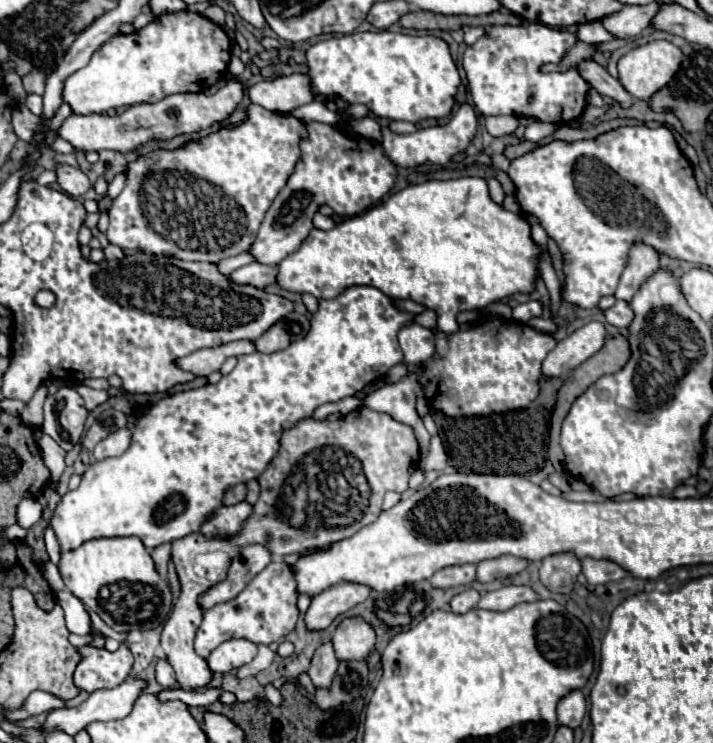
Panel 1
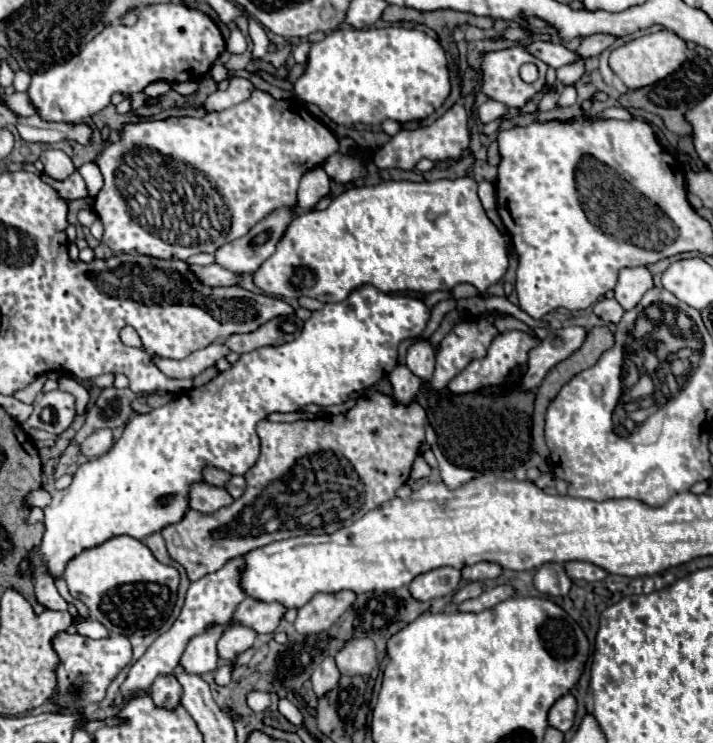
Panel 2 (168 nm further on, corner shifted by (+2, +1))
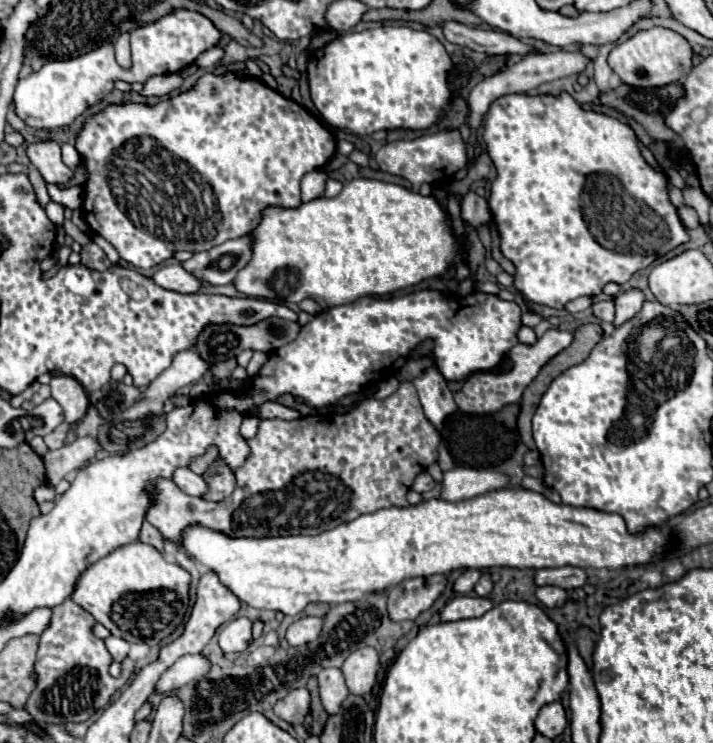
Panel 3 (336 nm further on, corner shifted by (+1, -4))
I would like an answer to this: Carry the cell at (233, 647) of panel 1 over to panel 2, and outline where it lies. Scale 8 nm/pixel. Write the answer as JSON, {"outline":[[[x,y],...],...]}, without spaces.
{"outline":[[[235,625],[229,631],[225,631],[223,637],[219,639],[219,643],[217,643],[219,657],[225,659],[227,663],[233,663],[235,657],[245,653],[247,649],[251,649],[255,645],[255,641],[257,641],[257,633],[253,629]]]}

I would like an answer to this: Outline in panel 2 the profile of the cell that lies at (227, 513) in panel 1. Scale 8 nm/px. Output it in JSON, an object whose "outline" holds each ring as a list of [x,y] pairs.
{"outline":[[[197,483],[197,485],[193,485],[189,499],[191,499],[189,507],[193,511],[205,513],[205,515],[215,513],[217,509],[229,507],[233,503],[233,497],[229,497],[229,493],[225,489],[213,487],[209,483]]]}

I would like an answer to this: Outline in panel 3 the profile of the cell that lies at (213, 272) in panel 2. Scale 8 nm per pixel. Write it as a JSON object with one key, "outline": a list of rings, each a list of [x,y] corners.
{"outline":[[[180,264],[160,266],[154,272],[152,280],[154,280],[154,284],[162,286],[164,290],[174,290],[174,292],[182,292],[182,294],[190,294],[200,288],[200,280],[196,280],[192,274],[188,274]]]}

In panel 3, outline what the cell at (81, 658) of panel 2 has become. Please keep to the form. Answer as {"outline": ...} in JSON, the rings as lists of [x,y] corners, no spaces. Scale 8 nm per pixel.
{"outline":[[[66,600],[64,604],[52,610],[50,624],[40,636],[40,646],[36,654],[34,674],[36,688],[30,692],[26,702],[26,710],[30,716],[44,724],[68,724],[68,722],[84,722],[96,710],[104,708],[110,698],[130,680],[134,674],[134,660],[126,658],[122,664],[122,674],[112,678],[108,666],[112,662],[104,642],[94,636],[96,620],[90,612],[82,610],[74,600]]]}

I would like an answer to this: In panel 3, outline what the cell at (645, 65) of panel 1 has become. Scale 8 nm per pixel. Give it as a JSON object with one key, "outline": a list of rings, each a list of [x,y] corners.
{"outline":[[[656,26],[650,30],[640,30],[632,38],[616,44],[608,56],[608,64],[624,84],[638,88],[656,88],[674,84],[690,74],[692,48],[684,36],[676,34],[674,30]]]}

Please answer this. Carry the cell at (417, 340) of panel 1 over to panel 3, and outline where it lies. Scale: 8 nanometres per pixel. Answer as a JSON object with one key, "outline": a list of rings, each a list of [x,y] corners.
{"outline":[[[428,368],[426,372],[422,372],[414,380],[414,386],[418,390],[420,404],[424,408],[424,416],[440,432],[442,430],[442,422],[458,410],[446,380],[442,378],[442,374],[436,368]]]}

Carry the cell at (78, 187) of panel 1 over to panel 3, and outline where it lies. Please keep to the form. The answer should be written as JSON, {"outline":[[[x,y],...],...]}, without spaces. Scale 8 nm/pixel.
{"outline":[[[46,140],[46,142],[34,142],[26,148],[30,162],[40,170],[40,174],[44,176],[46,182],[52,184],[66,184],[72,178],[72,170],[62,162],[60,156],[60,144],[56,144],[54,140]]]}

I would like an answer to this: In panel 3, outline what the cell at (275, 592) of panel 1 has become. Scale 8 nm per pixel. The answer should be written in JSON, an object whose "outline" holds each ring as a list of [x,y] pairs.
{"outline":[[[190,654],[190,656],[182,656],[178,658],[178,662],[174,662],[164,674],[162,678],[156,682],[154,692],[156,694],[172,694],[176,692],[180,686],[198,680],[202,676],[206,676],[206,672],[210,670],[210,662],[198,654]]]}

